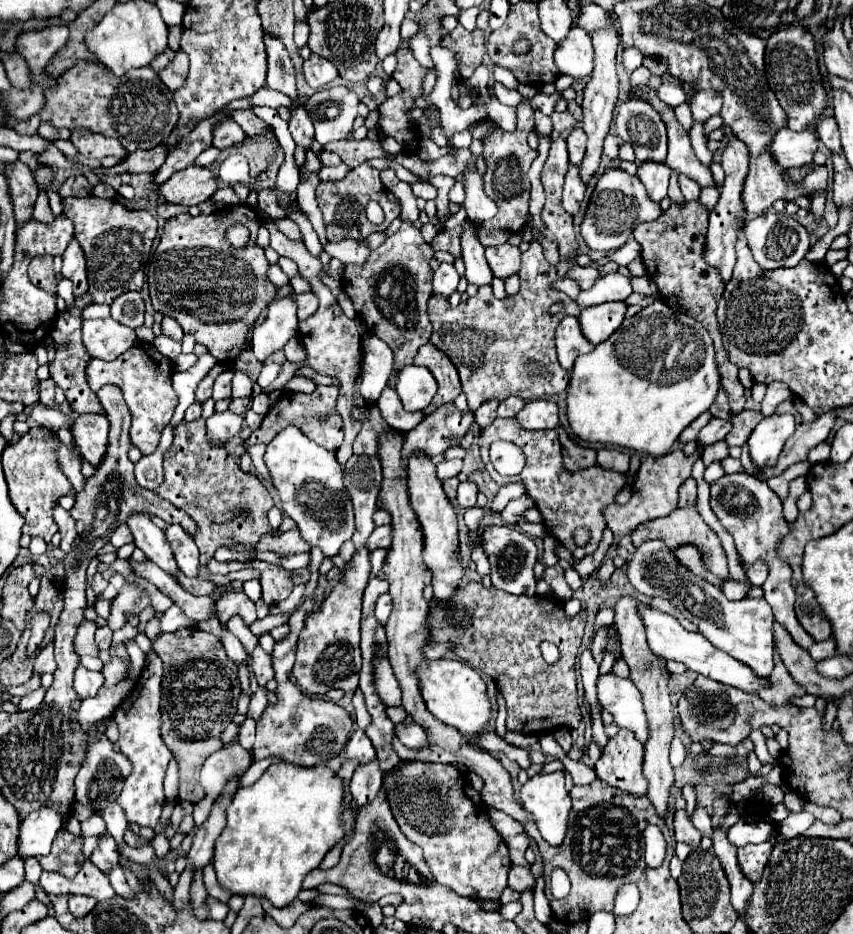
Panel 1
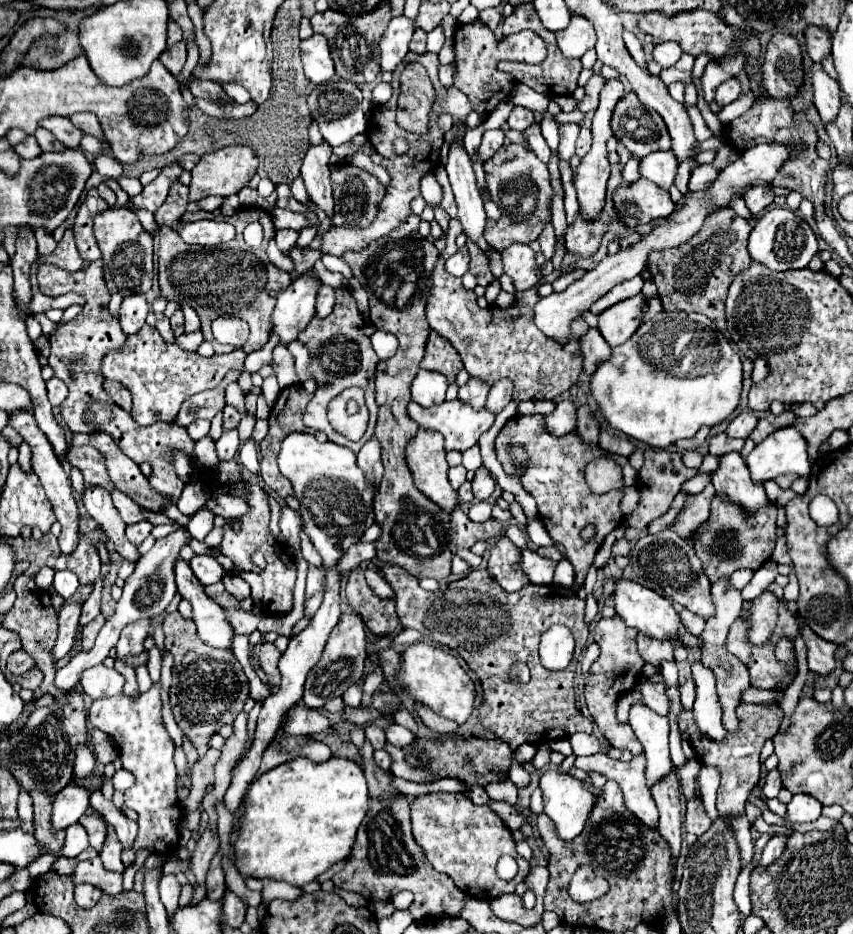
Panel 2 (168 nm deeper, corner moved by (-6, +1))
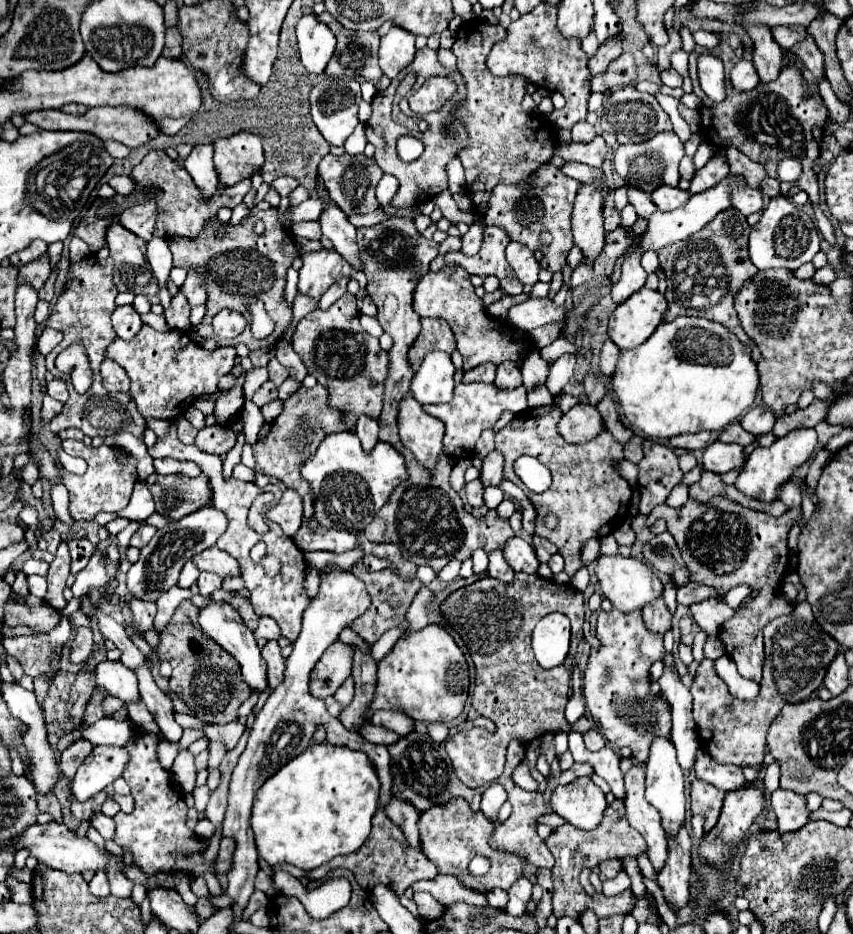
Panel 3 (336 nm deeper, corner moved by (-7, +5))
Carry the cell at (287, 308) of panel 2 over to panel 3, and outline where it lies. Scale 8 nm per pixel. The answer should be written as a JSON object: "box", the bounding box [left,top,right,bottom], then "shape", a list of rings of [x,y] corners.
{"box":[297,250,349,302],"shape":[[[335,250],[307,252],[301,258],[303,258],[303,268],[299,270],[297,292],[313,298],[315,302],[319,302],[321,294],[337,280],[337,278],[327,278],[327,274],[339,276],[345,270],[349,272],[347,260]]]}

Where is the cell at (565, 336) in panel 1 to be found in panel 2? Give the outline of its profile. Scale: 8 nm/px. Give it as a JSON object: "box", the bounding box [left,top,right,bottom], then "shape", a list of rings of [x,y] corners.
{"box":[580,328,612,376],"shape":[[[590,328],[590,332],[580,338],[580,348],[584,354],[584,370],[590,376],[602,362],[610,358],[610,352],[612,352],[608,342],[602,338],[602,334],[596,328]]]}

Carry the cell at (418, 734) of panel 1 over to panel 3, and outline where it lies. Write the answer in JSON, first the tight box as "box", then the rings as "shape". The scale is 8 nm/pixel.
{"box":[361,724,401,746],"shape":[[[373,724],[363,726],[363,728],[361,728],[361,734],[363,734],[369,742],[373,742],[373,744],[385,744],[385,746],[395,744],[395,742],[401,738],[397,732],[391,732],[391,730],[387,730],[387,728],[373,726]]]}

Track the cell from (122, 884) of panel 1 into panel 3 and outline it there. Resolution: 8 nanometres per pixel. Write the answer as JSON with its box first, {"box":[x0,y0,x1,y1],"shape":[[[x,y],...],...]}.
{"box":[91,814,115,842],"shape":[[[97,814],[95,820],[91,820],[91,826],[95,826],[95,830],[109,842],[115,838],[115,822],[111,818],[107,818],[105,814]]]}

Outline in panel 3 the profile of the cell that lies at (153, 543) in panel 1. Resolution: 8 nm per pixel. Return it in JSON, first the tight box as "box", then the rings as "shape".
{"box":[199,600,267,690],"shape":[[[209,600],[205,606],[199,608],[199,626],[201,630],[213,640],[217,642],[223,650],[227,650],[231,656],[235,656],[235,660],[239,662],[241,666],[241,672],[243,672],[243,680],[253,688],[253,690],[263,690],[267,686],[267,666],[261,658],[261,652],[259,652],[259,646],[251,634],[251,630],[245,626],[245,622],[239,618],[237,610],[231,608],[231,604],[227,602],[215,602],[215,600]]]}

